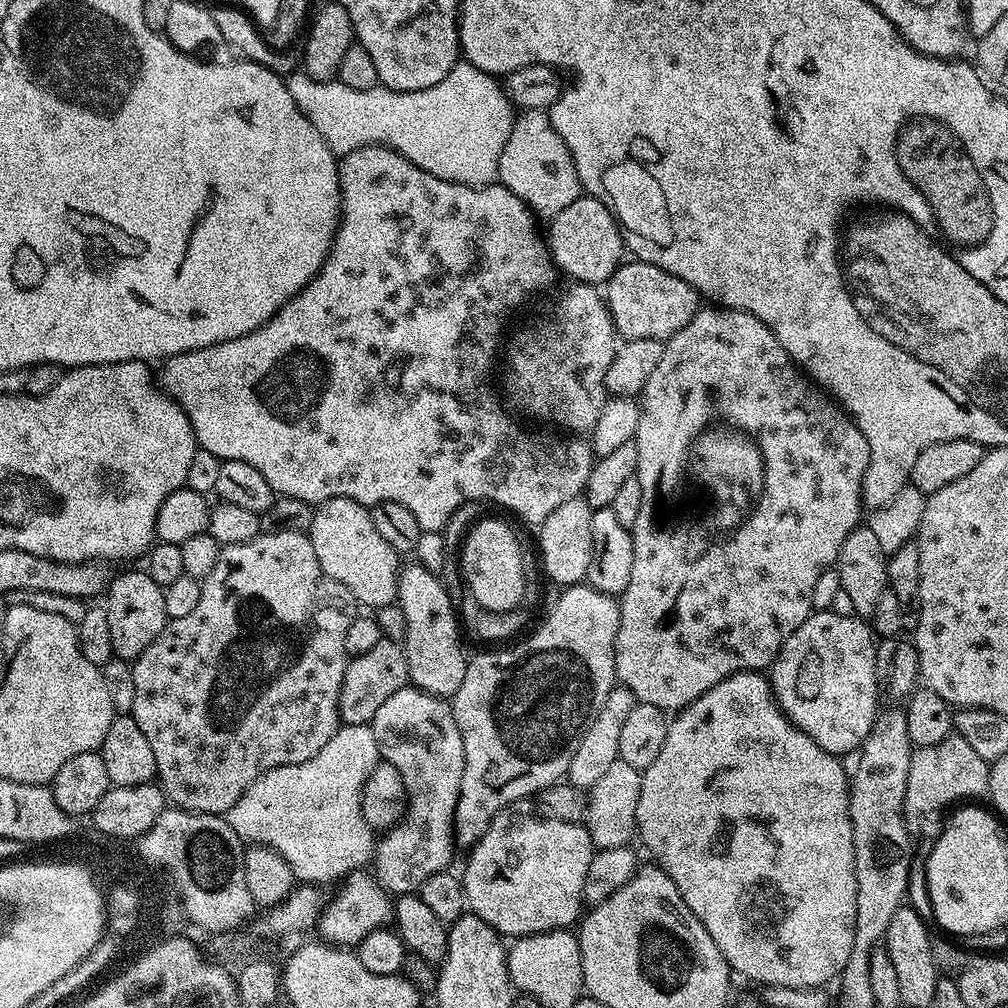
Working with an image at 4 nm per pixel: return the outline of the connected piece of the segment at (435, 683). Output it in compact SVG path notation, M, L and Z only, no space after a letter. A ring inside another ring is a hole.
M419 562L405 563L400 570L396 598L405 616L405 634L402 647L406 654L408 679L411 687L420 688L441 698L451 698L466 678L469 657L464 656L456 612L444 584L435 571Z

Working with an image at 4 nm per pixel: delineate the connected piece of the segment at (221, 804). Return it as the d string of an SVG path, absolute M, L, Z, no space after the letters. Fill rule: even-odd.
M264 530L250 542L223 545L214 570L210 570L208 577L201 583L198 606L194 606L193 612L185 614L183 618L169 620L162 634L158 634L158 638L154 638L130 664L130 715L134 722L138 722L138 730L142 730L146 742L150 742L150 751L154 753L156 763L156 780L164 790L167 803L187 812L224 816L262 774L278 766L294 766L306 762L306 758L314 758L314 754L318 754L318 750L322 750L322 746L326 746L326 742L330 742L330 738L334 738L336 731L342 727L338 698L350 659L346 650L346 630L357 615L358 605L350 590L346 590L342 582L327 576L322 566L318 566L318 554L314 554L314 546L305 533Z

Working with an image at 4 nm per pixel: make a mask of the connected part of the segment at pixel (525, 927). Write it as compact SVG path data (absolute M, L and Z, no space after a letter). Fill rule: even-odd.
M512 804L499 812L486 834L472 845L462 871L471 915L482 918L504 938L571 929L585 907L582 886L594 855L587 827L550 820L544 814L535 816L530 805Z

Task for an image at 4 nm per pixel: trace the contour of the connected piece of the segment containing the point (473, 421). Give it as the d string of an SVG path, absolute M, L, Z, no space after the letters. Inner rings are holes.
M368 144L364 148L356 148L339 161L339 166L340 222L336 225L336 237L332 240L332 248L328 251L328 257L324 260L320 271L316 273L316 277L297 296L287 300L258 330L254 330L245 336L230 338L226 342L218 342L214 346L206 346L202 350L190 350L177 356L169 356L167 360L163 361L161 368L164 369L158 372L159 387L167 392L175 400L176 405L186 414L186 418L194 430L194 438L199 447L210 450L210 454L217 456L221 462L237 460L238 462L246 462L246 466L254 466L254 470L258 470L258 474L262 474L262 478L266 478L266 482L270 482L272 491L281 496L302 498L302 502L313 506L326 502L330 498L350 498L354 502L365 506L381 504L382 502L402 502L402 506L406 506L406 510L410 510L414 514L414 518L418 518L418 526L425 532L440 532L443 529L443 524L463 504L468 504L471 500L493 500L494 503L501 504L502 507L509 508L512 512L517 512L528 524L533 524L533 526L543 524L544 519L550 514L554 514L554 510L558 510L558 506L562 506L562 502L575 500L583 493L586 482L590 478L590 470L594 463L594 453L591 443L579 435L560 434L564 436L543 436L540 432L527 432L526 429L519 428L511 420L513 417L506 411L498 392L498 397L496 397L496 392L492 389L492 363L496 360L496 347L500 344L500 335L504 332L504 323L507 322L508 315L527 296L532 296L535 292L546 291L555 282L556 276L558 277L558 269L555 261L552 260L552 253L548 251L545 237L542 235L541 229L540 232L536 229L537 217L525 200L518 198L518 194L506 190L504 185L499 182L485 184L482 188L466 186L458 182L446 182L442 178L434 178L434 174L422 170L414 162L410 162L402 154L394 151L393 148L384 148L381 144Z

